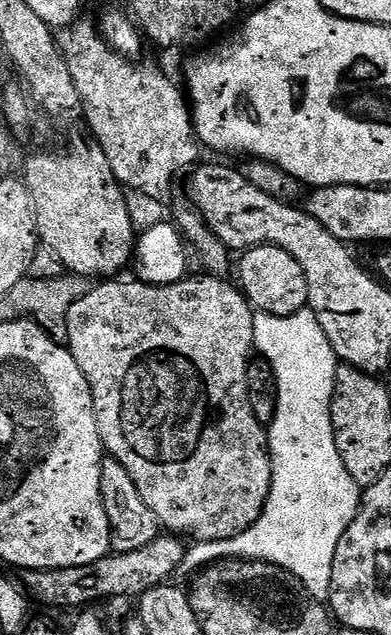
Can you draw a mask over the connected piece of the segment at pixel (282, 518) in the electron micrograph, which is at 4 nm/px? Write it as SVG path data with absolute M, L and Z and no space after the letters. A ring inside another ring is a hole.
M311 309L299 311L290 317L257 314L254 321L254 337L255 350L267 359L274 369L278 385L276 416L267 428L268 452L272 454L270 497L258 521L241 535L189 546L185 550L179 574L192 577L221 561L234 559L273 563L298 577L298 581L306 585L306 589L315 599L324 601L332 594L334 553L338 549L338 541L342 541L346 529L360 511L362 498L360 484L354 481L354 477L350 477L346 465L342 465L342 457L338 453L332 428L332 398L336 388L338 360L326 333L322 333L322 325L318 325L316 314Z

